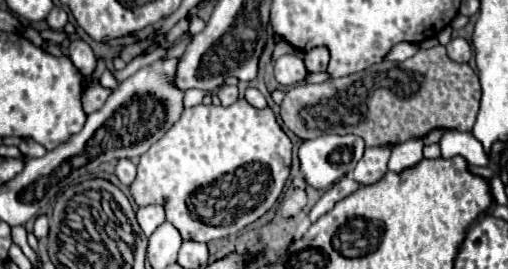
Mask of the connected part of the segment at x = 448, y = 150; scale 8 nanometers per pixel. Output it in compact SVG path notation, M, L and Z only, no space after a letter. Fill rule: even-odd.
M445 131L439 145L441 145L441 157L445 159L461 155L471 165L477 167L489 167L491 163L489 155L485 153L485 149L481 149L481 143L473 137L471 131Z

